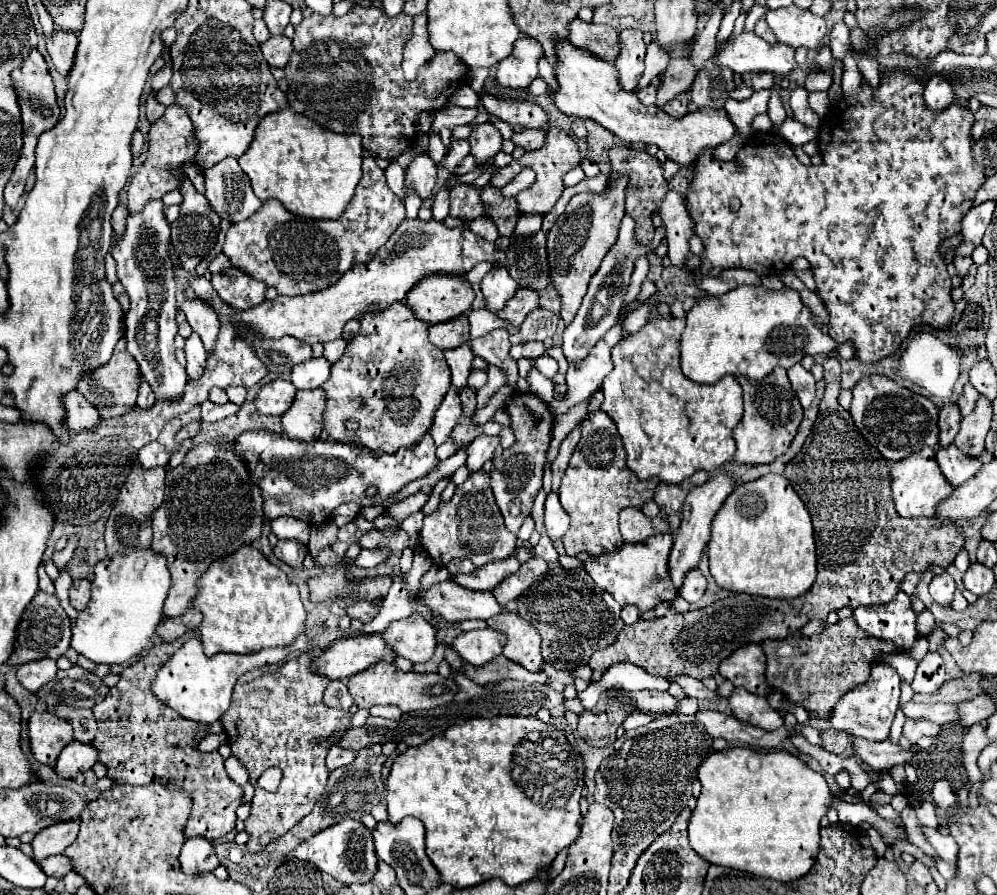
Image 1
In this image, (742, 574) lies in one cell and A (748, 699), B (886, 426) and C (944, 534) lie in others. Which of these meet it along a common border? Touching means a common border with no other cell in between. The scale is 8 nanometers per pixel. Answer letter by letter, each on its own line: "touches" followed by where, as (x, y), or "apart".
A: apart
B: apart
C: touches (815, 551)

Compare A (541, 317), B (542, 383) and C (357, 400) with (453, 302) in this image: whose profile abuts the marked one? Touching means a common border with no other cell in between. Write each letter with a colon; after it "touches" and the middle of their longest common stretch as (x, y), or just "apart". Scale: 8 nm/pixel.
A: apart
B: apart
C: touches (414, 314)

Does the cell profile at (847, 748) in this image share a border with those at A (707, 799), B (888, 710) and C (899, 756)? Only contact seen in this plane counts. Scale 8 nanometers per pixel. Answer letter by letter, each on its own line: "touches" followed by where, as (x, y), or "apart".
A: apart
B: touches (839, 729)
C: touches (854, 746)

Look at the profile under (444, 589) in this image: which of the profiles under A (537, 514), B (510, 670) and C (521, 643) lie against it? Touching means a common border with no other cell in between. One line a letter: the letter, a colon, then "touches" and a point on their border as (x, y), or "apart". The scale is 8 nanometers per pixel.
A: apart
B: apart
C: touches (495, 615)

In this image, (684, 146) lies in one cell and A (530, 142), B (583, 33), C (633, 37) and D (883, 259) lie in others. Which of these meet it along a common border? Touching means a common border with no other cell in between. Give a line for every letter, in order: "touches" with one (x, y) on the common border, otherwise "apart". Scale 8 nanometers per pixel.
A: apart
B: touches (588, 51)
C: touches (617, 80)
D: touches (701, 151)

